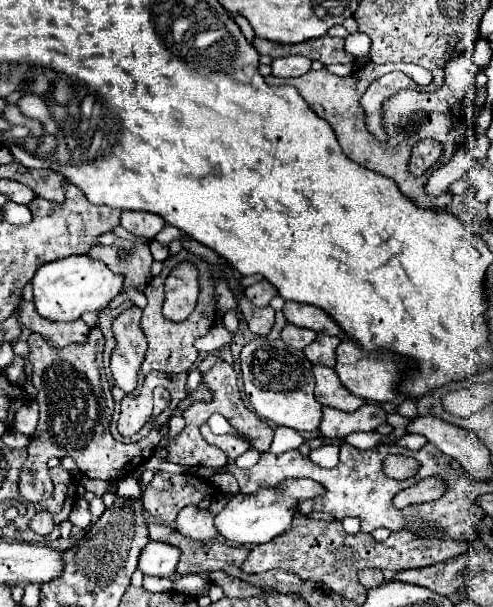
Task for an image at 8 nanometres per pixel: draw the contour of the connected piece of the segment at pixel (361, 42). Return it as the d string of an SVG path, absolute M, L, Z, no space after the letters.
M353 32L347 36L345 40L345 50L353 56L357 56L357 48L359 50L367 50L369 48L369 36L365 36L363 32Z

